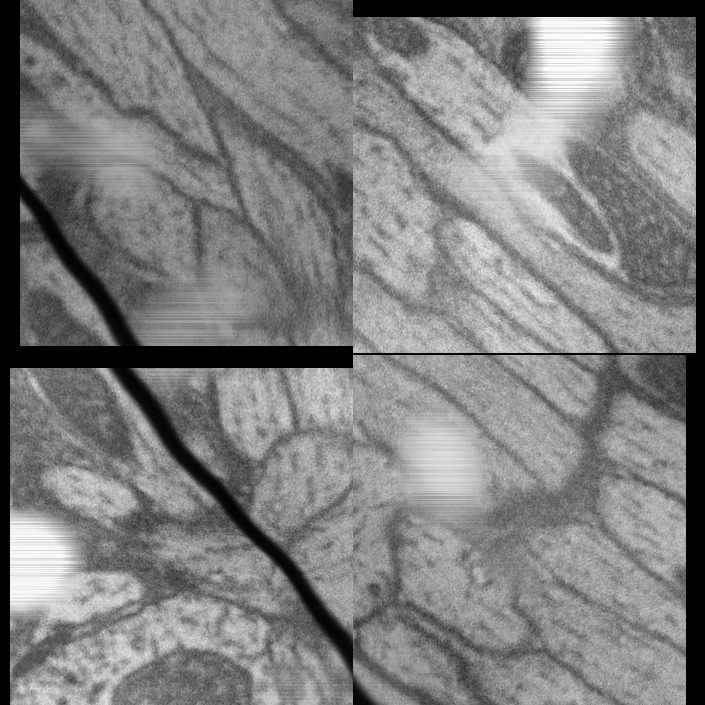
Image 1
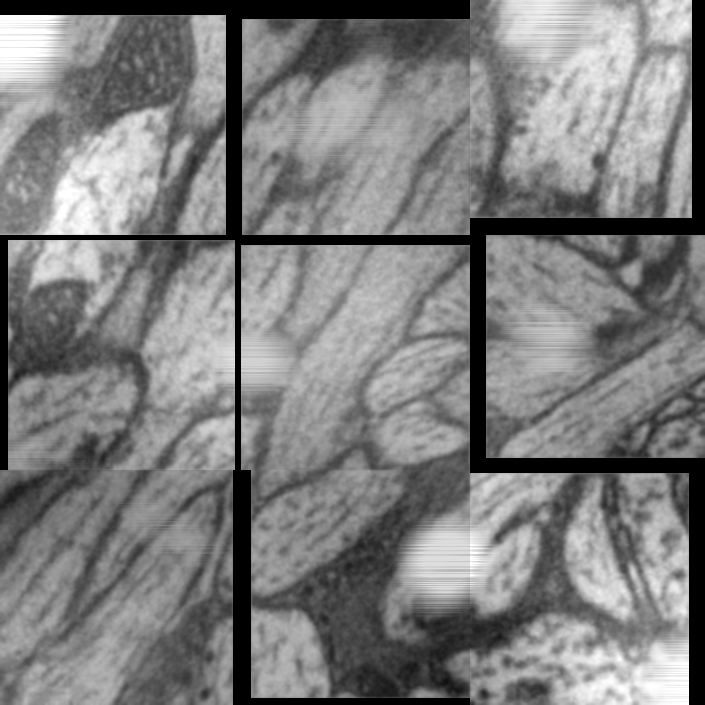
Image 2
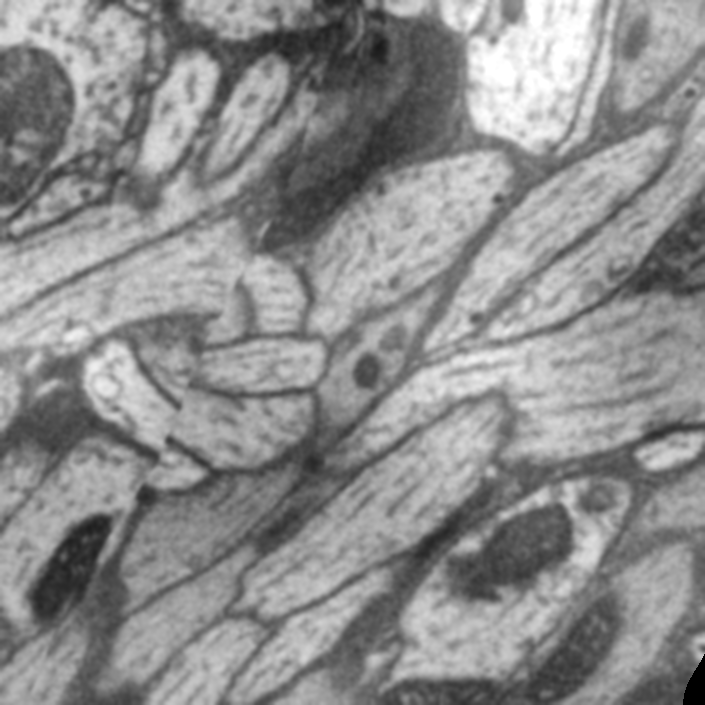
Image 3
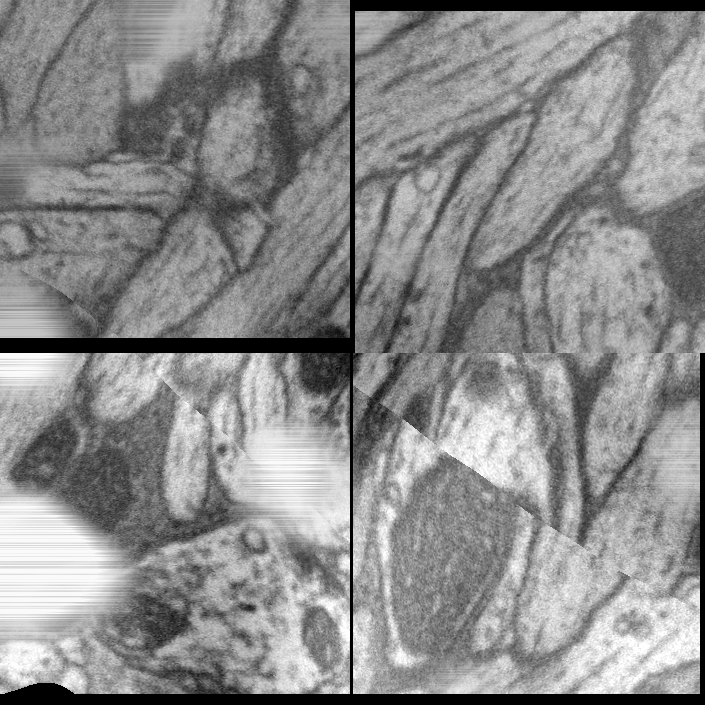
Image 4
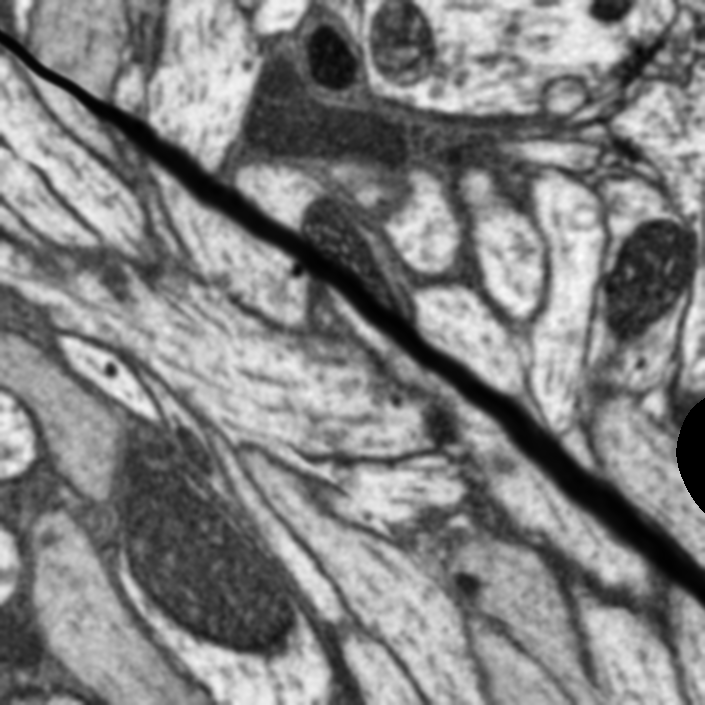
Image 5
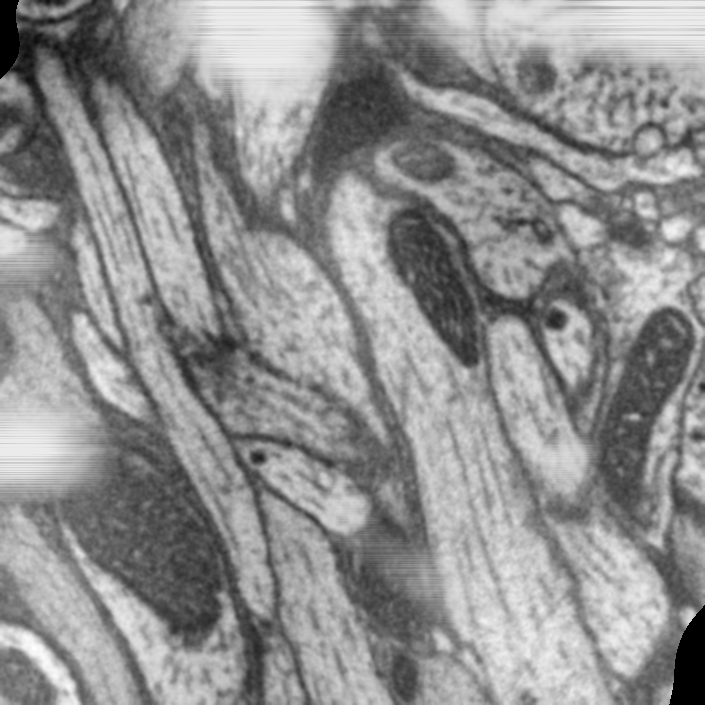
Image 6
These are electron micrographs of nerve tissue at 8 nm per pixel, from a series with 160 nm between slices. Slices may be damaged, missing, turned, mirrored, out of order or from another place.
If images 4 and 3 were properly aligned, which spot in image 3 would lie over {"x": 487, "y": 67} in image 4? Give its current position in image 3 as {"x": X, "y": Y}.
{"x": 546, "y": 381}

